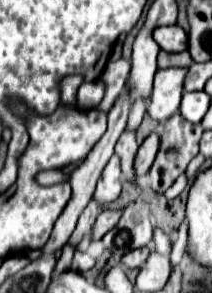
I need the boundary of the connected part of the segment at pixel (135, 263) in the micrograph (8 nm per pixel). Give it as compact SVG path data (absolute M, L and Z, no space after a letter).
M141 247L141 249L133 249L133 251L125 253L125 255L121 257L121 263L123 263L125 267L133 269L133 267L141 267L141 265L147 261L147 257L149 257L149 249L147 249L147 247Z

